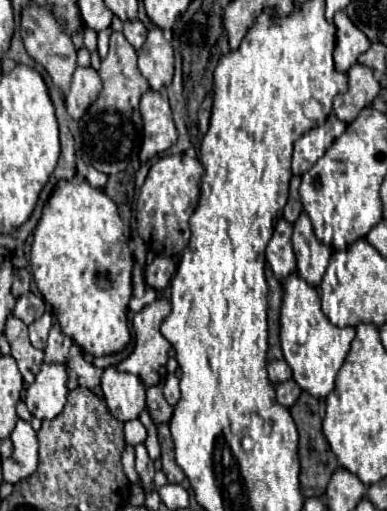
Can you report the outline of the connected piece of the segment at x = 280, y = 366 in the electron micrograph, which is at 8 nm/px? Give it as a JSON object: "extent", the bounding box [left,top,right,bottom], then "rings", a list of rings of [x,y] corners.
{"extent":[268,361,292,385],"rings":[[[268,361],[268,377],[272,381],[272,385],[280,385],[284,381],[288,381],[292,377],[290,367],[286,365],[286,361]]]}

